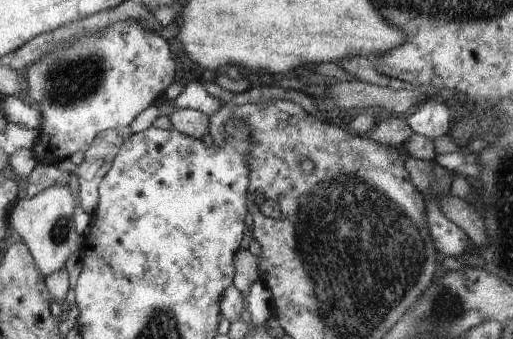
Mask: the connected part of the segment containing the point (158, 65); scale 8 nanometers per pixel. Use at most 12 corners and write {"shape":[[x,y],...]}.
{"shape":[[128,19],[27,67],[32,153],[56,165],[175,81],[168,40]]}

